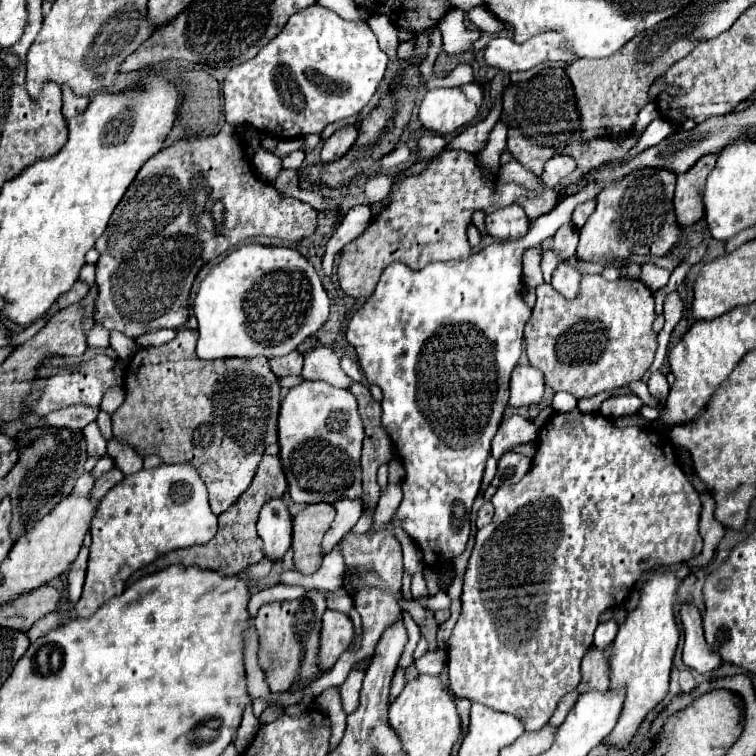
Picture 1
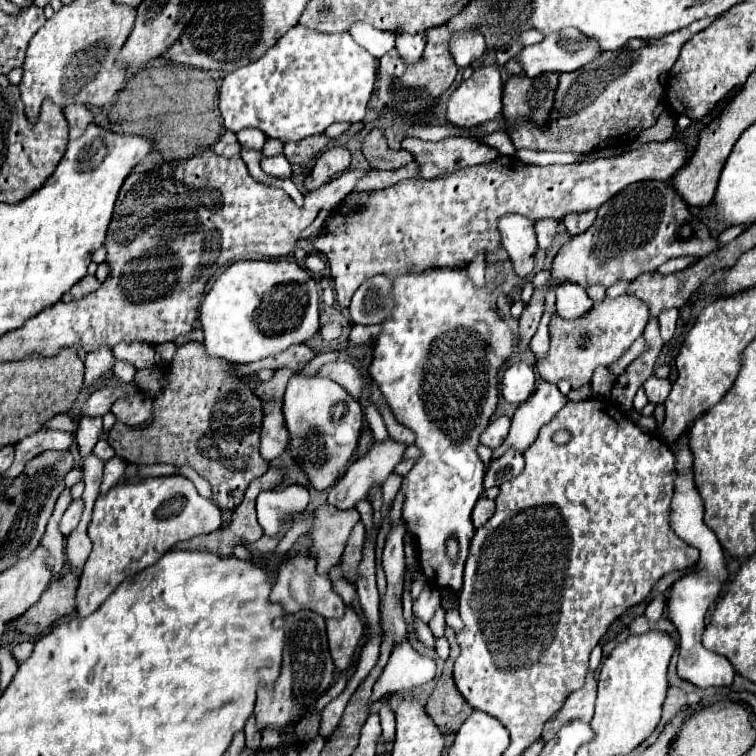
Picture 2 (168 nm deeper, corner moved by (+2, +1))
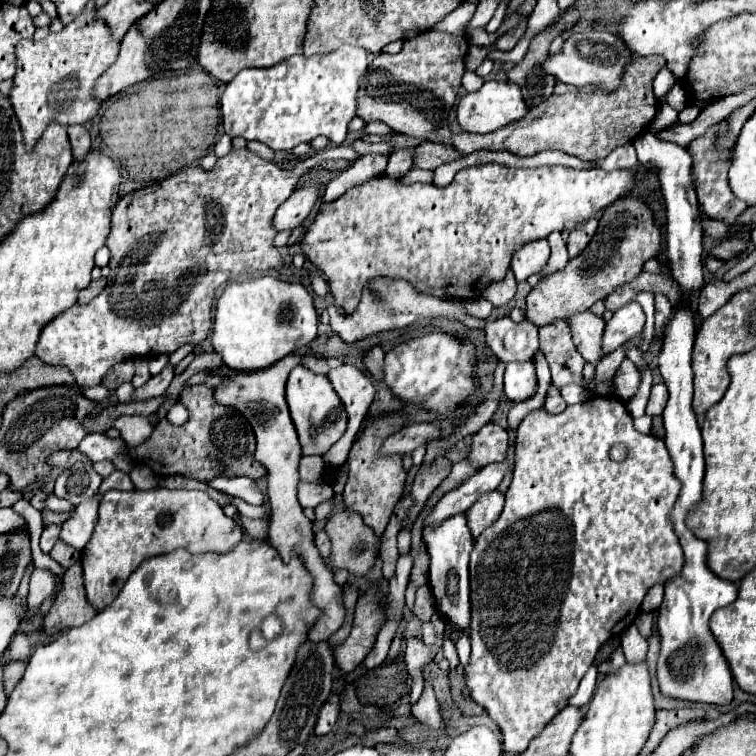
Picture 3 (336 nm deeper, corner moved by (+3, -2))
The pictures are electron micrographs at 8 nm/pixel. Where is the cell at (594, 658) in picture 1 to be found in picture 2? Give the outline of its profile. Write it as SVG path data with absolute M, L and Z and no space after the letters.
M588 671L584 687L570 693L566 703L558 711L558 715L548 719L548 723L544 725L544 731L542 731L542 739L544 741L552 739L556 735L556 731L572 719L590 721L594 715L594 703L596 703L596 675L594 675L594 671Z

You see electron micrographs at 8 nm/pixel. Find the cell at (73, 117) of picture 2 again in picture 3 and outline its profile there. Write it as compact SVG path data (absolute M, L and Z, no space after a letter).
M69 126L67 128L69 134L69 142L73 148L73 158L77 162L81 162L81 158L85 158L85 154L91 148L91 140L89 140L89 132L83 126Z

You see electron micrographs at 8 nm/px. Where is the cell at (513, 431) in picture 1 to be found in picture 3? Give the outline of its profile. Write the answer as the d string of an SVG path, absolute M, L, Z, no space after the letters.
M487 422L477 434L473 434L467 460L475 470L481 470L489 464L503 462L507 456L507 430L495 422Z

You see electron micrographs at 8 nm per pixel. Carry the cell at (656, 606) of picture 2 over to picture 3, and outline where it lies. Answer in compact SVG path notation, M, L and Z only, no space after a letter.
M641 614L635 620L635 626L639 628L639 632L641 632L643 638L649 638L651 636L651 630L653 630L653 616L651 614Z

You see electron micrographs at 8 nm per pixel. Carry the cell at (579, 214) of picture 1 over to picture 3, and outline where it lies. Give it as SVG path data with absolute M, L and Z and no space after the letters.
M591 218L589 222L581 224L577 230L573 230L567 238L567 248L569 248L569 256L575 258L577 254L581 254L581 250L585 250L585 246L591 242L595 230L599 226L599 220L597 218Z

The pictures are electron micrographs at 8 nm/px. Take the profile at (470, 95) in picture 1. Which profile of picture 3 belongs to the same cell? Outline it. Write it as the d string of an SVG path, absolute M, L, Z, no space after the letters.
M485 82L481 90L465 94L459 102L457 108L457 120L461 124L463 130L467 132L475 132L475 134L489 134L495 132L499 128L505 128L511 122L517 122L521 118L525 118L525 114L529 112L529 106L525 104L521 90L517 84L511 82Z

